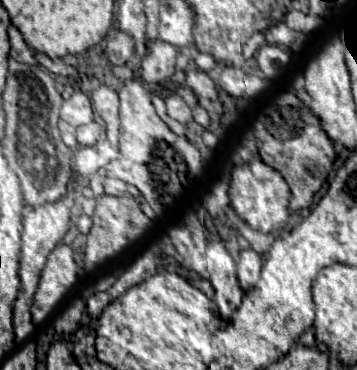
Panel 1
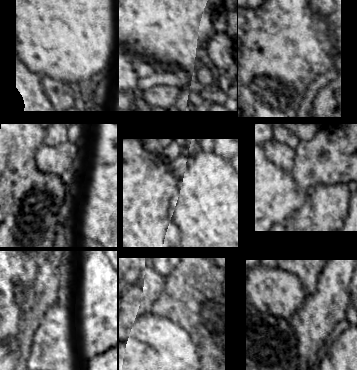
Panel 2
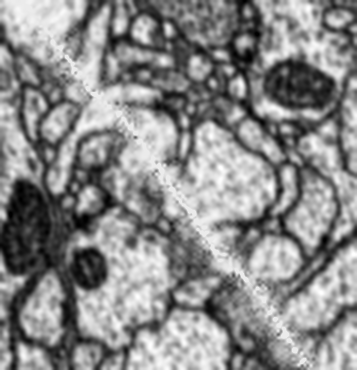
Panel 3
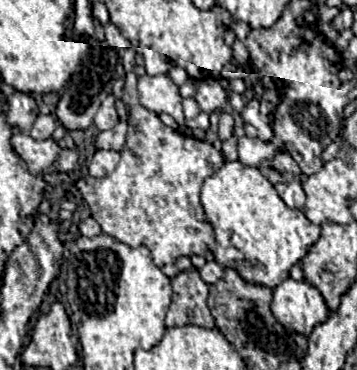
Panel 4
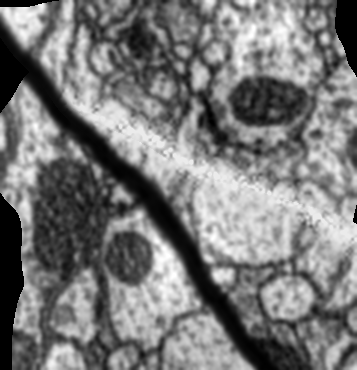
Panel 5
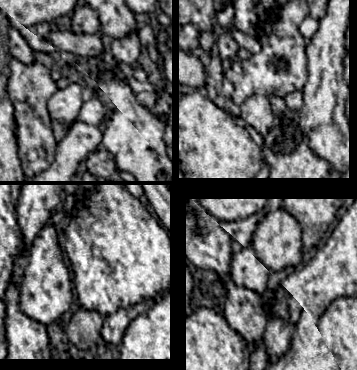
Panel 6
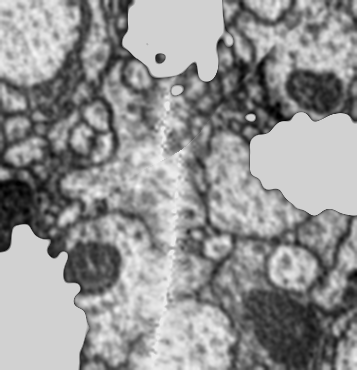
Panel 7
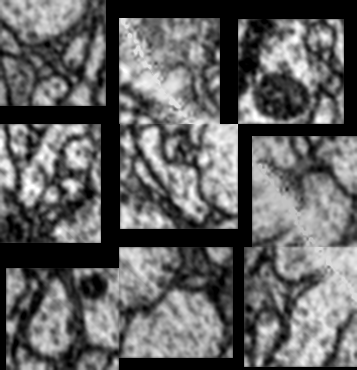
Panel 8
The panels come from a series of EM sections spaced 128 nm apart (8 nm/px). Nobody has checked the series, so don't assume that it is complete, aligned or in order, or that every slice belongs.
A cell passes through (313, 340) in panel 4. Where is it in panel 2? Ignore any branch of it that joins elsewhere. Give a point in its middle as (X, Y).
(319, 316)

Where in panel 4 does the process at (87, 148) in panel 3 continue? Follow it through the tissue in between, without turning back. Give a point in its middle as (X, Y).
(107, 117)

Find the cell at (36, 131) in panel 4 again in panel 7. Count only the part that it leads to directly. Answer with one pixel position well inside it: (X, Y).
(17, 127)

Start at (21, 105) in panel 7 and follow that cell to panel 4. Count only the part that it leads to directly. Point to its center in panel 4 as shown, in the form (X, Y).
(24, 110)

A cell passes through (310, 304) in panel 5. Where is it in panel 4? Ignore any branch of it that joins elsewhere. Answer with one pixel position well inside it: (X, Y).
(299, 306)

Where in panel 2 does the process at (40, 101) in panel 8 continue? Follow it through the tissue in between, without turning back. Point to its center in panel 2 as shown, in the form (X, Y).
(59, 159)

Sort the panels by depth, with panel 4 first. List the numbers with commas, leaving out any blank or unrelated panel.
4, 2, 7, 5, 3, 8, 6, 1

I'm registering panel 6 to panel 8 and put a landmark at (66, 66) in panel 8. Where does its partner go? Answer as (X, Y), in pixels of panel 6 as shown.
(79, 84)

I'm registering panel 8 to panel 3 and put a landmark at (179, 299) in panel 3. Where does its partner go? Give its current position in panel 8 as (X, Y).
(173, 287)

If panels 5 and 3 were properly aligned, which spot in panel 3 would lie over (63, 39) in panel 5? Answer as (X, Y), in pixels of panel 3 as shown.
(103, 24)

